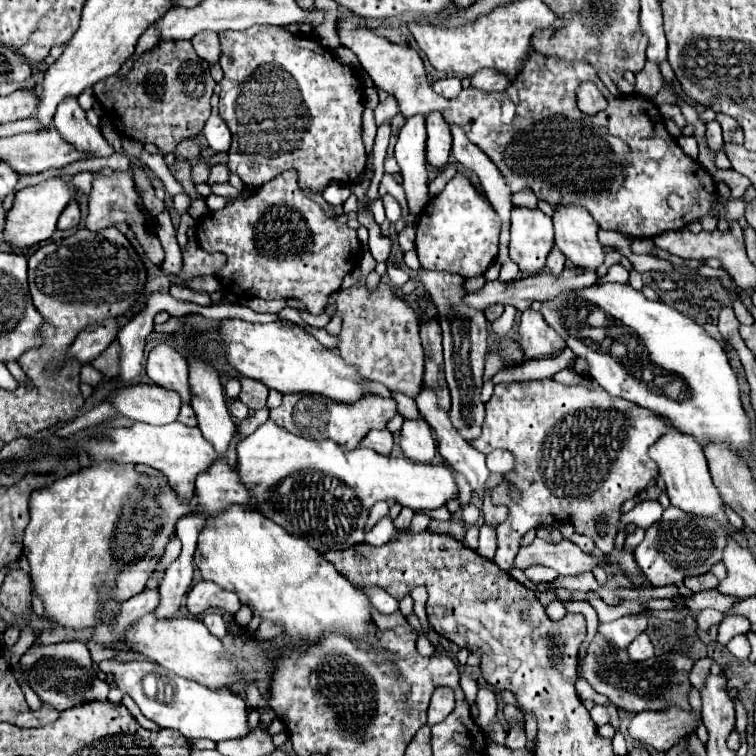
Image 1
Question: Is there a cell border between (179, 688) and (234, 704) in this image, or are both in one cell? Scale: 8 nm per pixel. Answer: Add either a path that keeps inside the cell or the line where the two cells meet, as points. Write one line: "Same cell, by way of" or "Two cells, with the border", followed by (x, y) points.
Same cell, by way of (207, 699)

